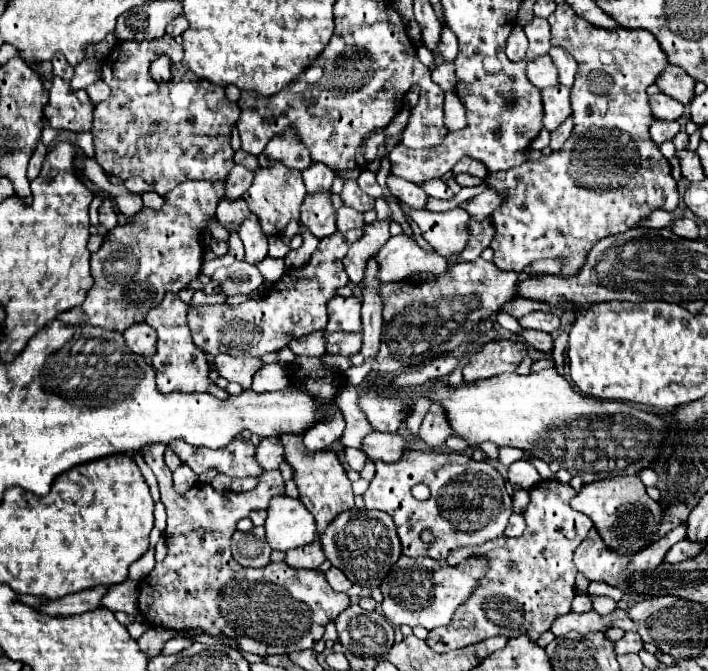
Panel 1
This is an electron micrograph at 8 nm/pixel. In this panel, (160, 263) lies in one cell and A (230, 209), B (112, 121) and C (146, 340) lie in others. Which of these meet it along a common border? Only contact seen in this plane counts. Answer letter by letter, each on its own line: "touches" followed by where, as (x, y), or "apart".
A: touches (216, 207)
B: touches (193, 180)
C: touches (133, 324)

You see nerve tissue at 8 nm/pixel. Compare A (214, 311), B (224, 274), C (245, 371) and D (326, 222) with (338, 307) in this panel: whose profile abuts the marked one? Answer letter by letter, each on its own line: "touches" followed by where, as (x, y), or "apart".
A: touches (327, 312)
B: apart
C: apart
D: apart

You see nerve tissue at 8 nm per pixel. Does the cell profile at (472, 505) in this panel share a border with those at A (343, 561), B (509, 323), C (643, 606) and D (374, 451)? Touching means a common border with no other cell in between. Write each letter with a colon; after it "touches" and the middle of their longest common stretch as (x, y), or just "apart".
A: touches (393, 523)
B: apart
C: apart
D: touches (392, 461)

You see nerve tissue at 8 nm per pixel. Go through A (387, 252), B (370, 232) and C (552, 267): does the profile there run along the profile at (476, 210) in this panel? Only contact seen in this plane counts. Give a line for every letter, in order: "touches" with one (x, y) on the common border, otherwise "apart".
A: apart
B: apart
C: apart

